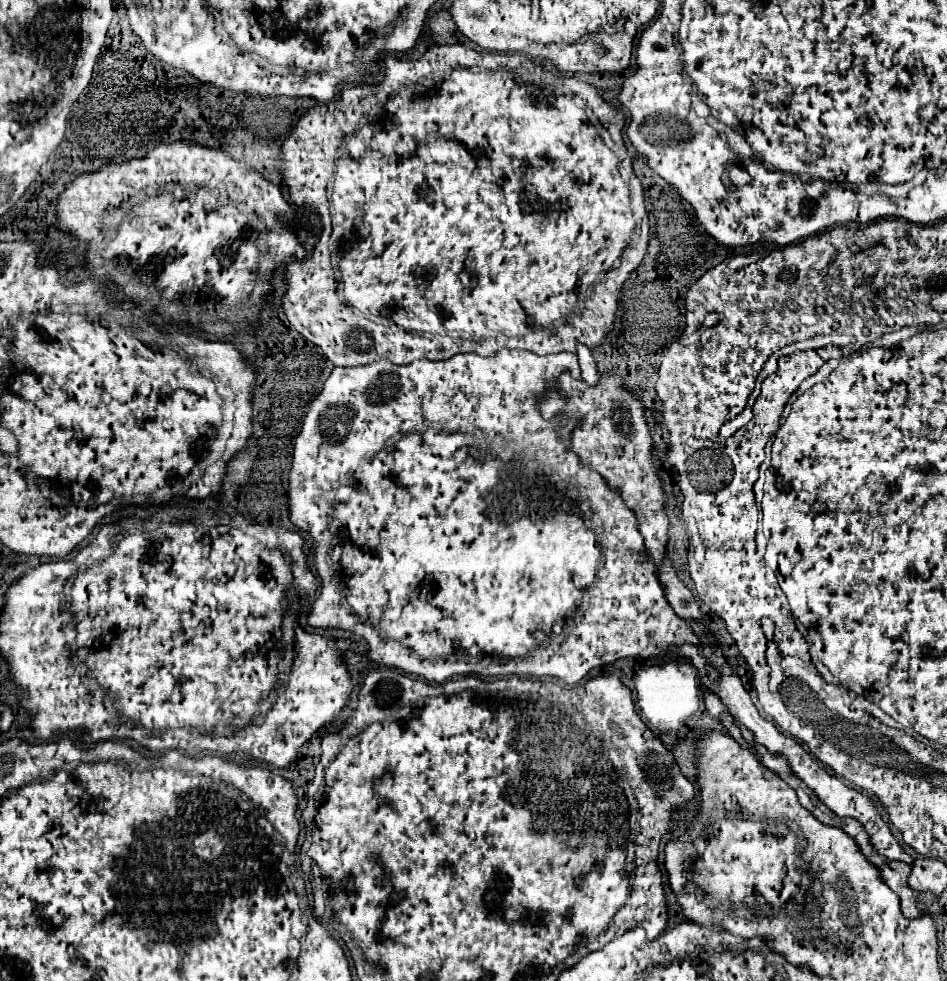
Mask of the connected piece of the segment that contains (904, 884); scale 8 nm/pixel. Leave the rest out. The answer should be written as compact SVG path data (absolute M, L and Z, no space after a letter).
M848 831L848 835L856 839L864 857L882 871L884 883L902 899L902 915L910 917L910 919L918 917L920 911L916 907L914 891L908 887L910 867L904 863L888 863L888 859L884 859L882 855L876 855L876 851L872 851L872 843L868 843L868 835L864 835L864 831Z

